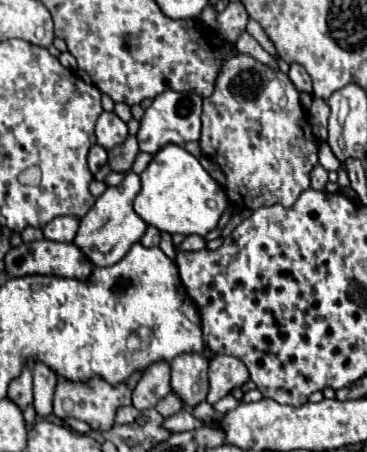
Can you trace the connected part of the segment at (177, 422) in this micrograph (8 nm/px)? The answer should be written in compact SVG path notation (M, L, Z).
M181 411L177 415L173 415L171 419L165 419L165 427L173 433L179 433L179 431L189 431L189 429L195 429L195 427L201 427L205 425L203 421L195 419L189 411Z

